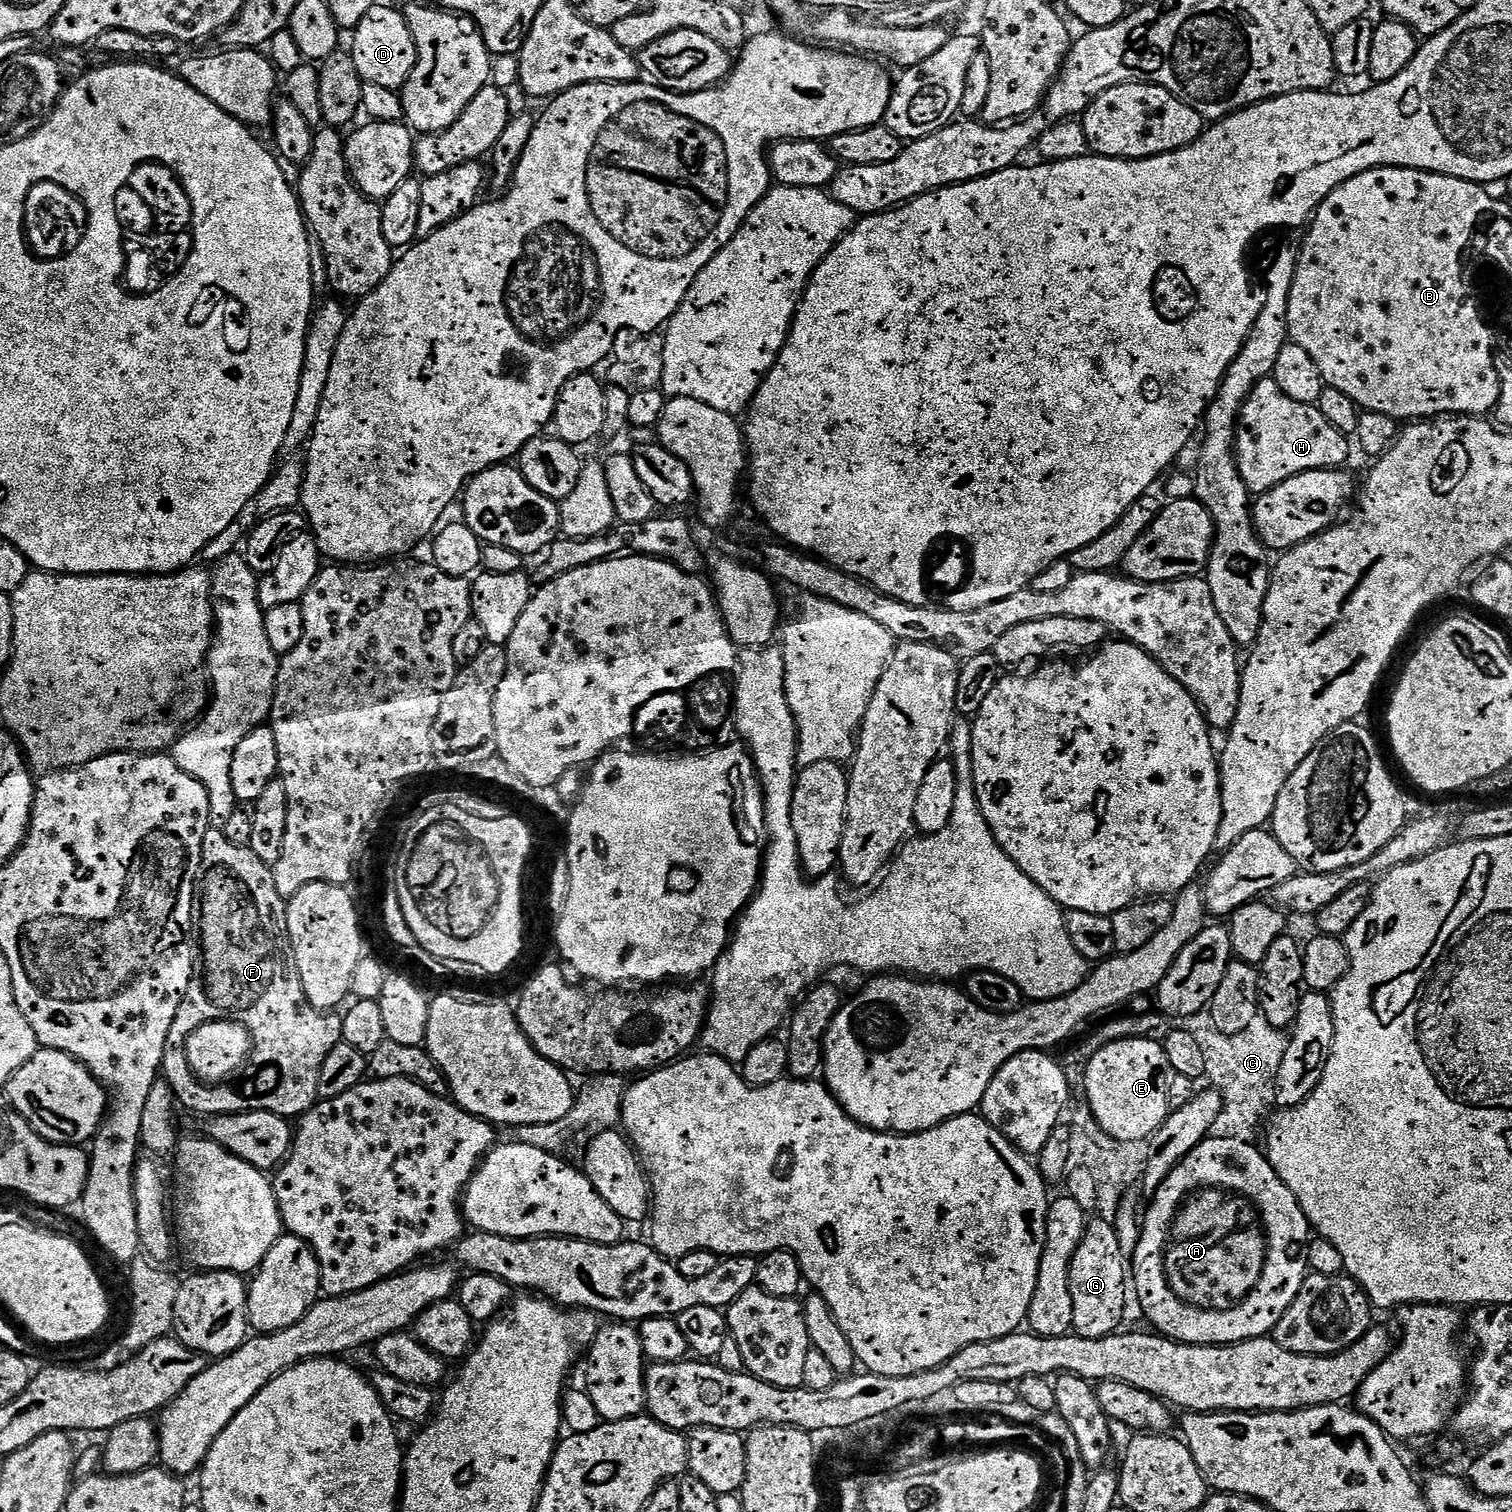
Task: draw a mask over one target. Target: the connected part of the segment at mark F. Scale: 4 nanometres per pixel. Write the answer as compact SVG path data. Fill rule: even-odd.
M209 827L206 838L202 842L202 862L200 863L200 872L196 876L196 900L198 907L194 912L194 935L198 941L198 967L192 974L192 981L186 990L186 998L182 1002L182 1006L178 1006L174 1026L170 1026L170 1034L166 1038L163 1079L168 1081L169 1086L175 1092L175 1099L181 1107L183 1105L192 1112L204 1114L206 1118L240 1112L273 1112L285 1118L299 1118L313 1104L317 1103L318 1070L322 1070L322 1062L326 1062L326 1054L330 1054L330 1050L334 1050L334 1046L342 1043L342 1022L339 1015L332 1012L319 1012L306 998L306 990L302 990L302 978L298 974L298 962L294 958L294 950L288 933L288 906L285 896L278 894L278 886L274 886L272 868L266 862L262 862L262 858L258 858L258 854L254 854L251 848L234 846L234 842L230 842L230 838L226 838L226 834L221 829ZM216 1020L232 1020L234 1023L240 1023L252 1036L251 1057L246 1064L246 1071L248 1070L252 1075L252 1081L242 1085L241 1088L234 1089L230 1087L230 1084L205 1083L196 1076L187 1062L187 1040L204 1023L213 1023Z

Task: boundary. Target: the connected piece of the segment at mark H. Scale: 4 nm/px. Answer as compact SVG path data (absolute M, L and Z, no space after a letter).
M1266 379L1258 382L1248 395L1248 401L1242 406L1240 419L1236 429L1236 465L1242 474L1242 482L1246 482L1248 491L1253 494L1269 492L1274 486L1286 482L1286 478L1294 478L1303 472L1313 472L1319 468L1339 469L1348 460L1349 437L1344 436L1326 418L1322 418L1319 407L1315 404L1294 402L1278 390L1278 382Z

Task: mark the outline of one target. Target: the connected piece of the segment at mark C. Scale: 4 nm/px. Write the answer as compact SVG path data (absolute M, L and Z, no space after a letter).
M1207 1009L1183 1017L1182 1028L1197 1041L1205 1059L1206 1078L1214 1083L1211 1085L1224 1100L1224 1110L1211 1126L1209 1136L1251 1143L1260 1118L1268 1108L1275 1107L1278 1069L1285 1058L1287 1035L1270 1025L1262 1014L1256 1015L1241 1033L1226 1035L1218 1030L1211 1011Z

